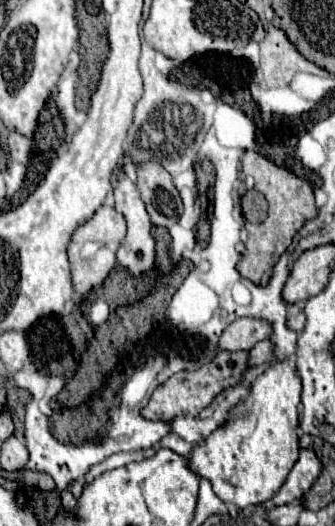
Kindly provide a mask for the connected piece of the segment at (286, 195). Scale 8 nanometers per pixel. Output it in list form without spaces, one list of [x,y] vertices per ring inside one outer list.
[[[278,168],[278,172],[280,174],[276,174],[276,178],[274,176],[272,178],[254,178],[254,190],[258,190],[266,196],[268,212],[266,212],[266,218],[262,222],[246,222],[246,232],[248,232],[246,250],[242,254],[242,260],[236,266],[242,276],[246,276],[248,280],[252,280],[256,284],[268,282],[276,260],[292,244],[294,234],[302,228],[302,224],[306,220],[310,220],[318,214],[318,208],[314,204],[312,186],[288,170]]]

